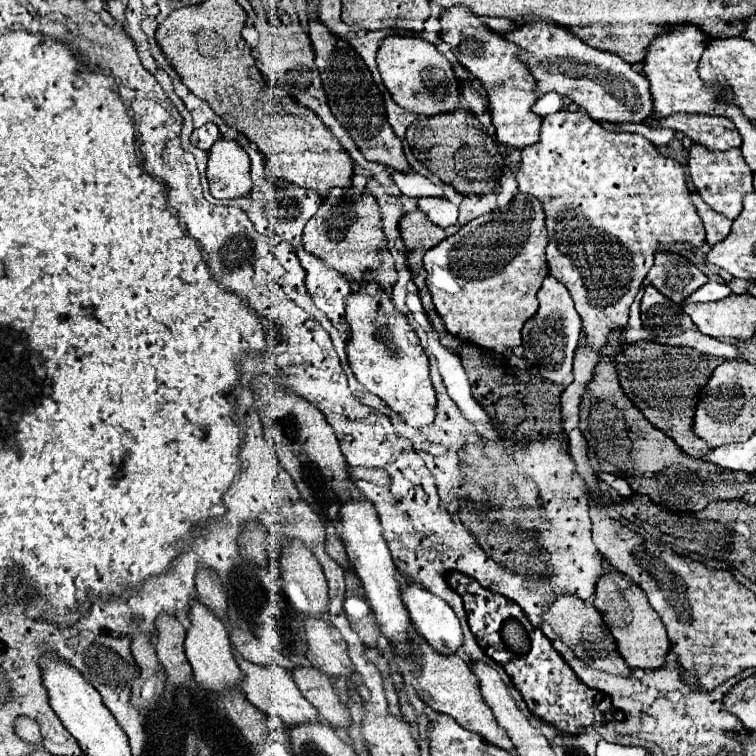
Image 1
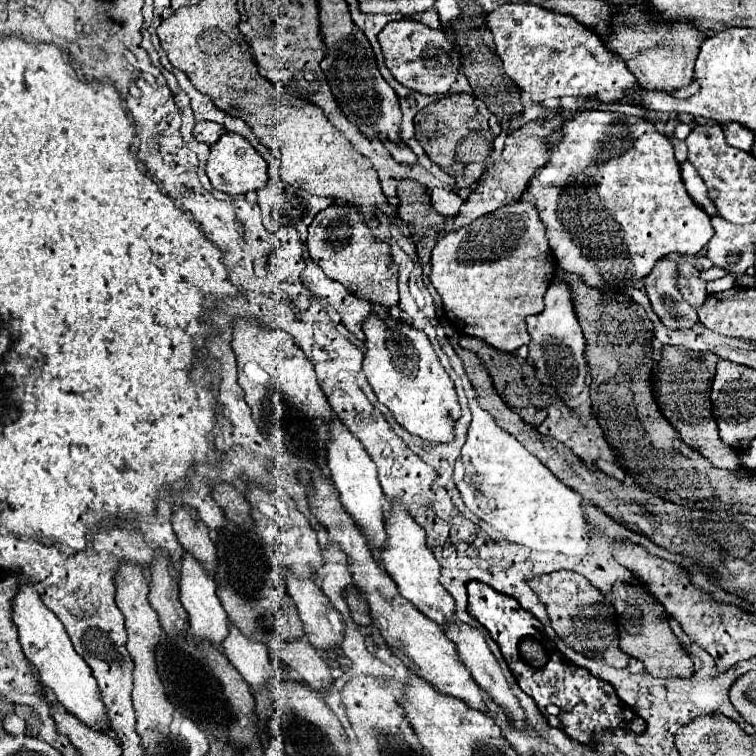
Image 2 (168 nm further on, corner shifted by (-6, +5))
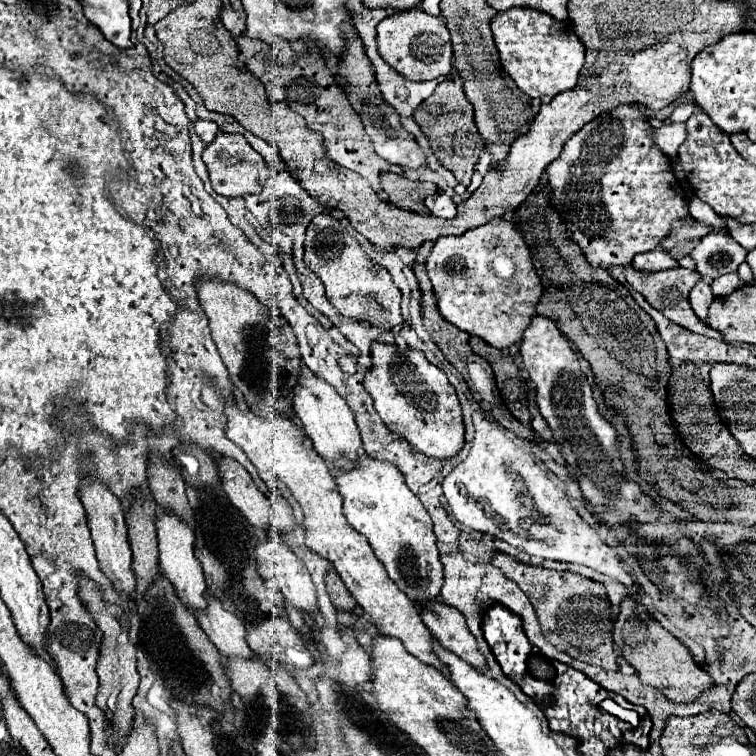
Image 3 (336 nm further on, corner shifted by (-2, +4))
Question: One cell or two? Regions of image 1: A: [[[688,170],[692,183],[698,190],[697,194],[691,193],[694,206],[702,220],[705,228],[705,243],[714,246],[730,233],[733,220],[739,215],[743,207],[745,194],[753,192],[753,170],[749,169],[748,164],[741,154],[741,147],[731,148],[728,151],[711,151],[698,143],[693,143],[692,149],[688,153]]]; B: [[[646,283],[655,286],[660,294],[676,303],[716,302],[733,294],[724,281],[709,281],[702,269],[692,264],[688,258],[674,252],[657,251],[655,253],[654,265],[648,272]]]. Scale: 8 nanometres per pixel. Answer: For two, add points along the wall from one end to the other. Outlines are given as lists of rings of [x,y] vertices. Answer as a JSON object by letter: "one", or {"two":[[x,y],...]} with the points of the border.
{"A":{"two":[[697,194],[707,205],[732,221]]},"B":{"two":[[709,281],[706,281],[690,293],[683,302]]}}

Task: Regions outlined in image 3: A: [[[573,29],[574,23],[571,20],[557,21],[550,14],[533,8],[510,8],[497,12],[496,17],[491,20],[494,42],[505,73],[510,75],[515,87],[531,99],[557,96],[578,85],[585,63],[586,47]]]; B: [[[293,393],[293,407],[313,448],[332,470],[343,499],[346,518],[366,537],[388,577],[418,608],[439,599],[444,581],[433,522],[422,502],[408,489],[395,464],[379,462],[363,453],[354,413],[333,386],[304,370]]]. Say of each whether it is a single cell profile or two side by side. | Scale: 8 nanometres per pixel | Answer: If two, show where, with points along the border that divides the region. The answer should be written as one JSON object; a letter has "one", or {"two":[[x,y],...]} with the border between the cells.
{"A":"one","B":{"two":[[362,452],[358,464],[352,469],[334,468],[332,470]]}}

